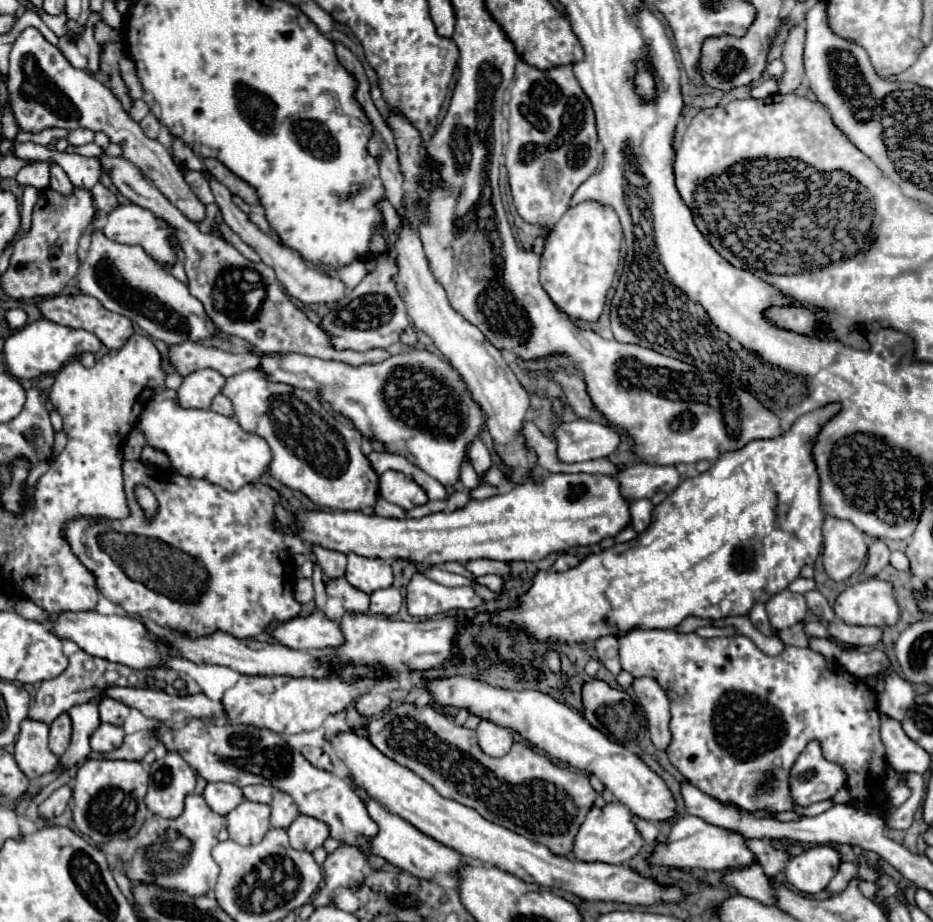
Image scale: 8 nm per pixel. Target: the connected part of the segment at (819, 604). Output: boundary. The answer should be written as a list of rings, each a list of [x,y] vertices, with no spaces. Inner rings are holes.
[[[812,590],[812,592],[806,592],[804,594],[806,596],[806,602],[808,602],[808,608],[818,616],[818,618],[822,618],[824,622],[828,622],[828,624],[832,624],[834,622],[834,610],[832,610],[832,606],[826,602],[826,598],[820,594],[820,592],[816,592],[816,590]]]

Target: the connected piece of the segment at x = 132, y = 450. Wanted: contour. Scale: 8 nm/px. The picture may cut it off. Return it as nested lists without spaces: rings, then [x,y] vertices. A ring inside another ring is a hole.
[[[134,428],[134,430],[130,432],[130,436],[128,436],[128,440],[126,440],[124,458],[134,458],[134,460],[138,460],[144,444],[146,444],[146,438],[144,438],[144,434],[142,434],[138,428]]]

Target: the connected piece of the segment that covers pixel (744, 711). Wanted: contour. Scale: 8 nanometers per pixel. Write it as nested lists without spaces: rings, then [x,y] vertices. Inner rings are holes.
[[[630,630],[630,632],[626,632],[624,636],[620,636],[618,638],[618,644],[622,642],[622,668],[626,670],[626,672],[630,672],[632,676],[650,676],[650,678],[654,678],[662,688],[664,688],[664,692],[668,694],[668,700],[670,700],[670,710],[672,710],[672,720],[670,720],[670,730],[672,730],[672,742],[670,742],[670,746],[668,746],[668,750],[666,750],[666,754],[668,754],[668,758],[670,758],[670,762],[688,778],[688,782],[690,784],[694,784],[696,788],[700,788],[702,792],[706,792],[708,796],[714,796],[714,798],[718,798],[718,800],[722,800],[722,802],[732,802],[732,804],[736,804],[738,808],[742,808],[742,810],[748,810],[748,812],[758,812],[758,810],[764,810],[764,812],[784,812],[784,810],[792,810],[794,808],[794,804],[792,804],[792,798],[788,796],[788,772],[790,772],[790,766],[792,766],[792,762],[796,762],[796,758],[800,756],[800,752],[806,748],[806,744],[810,742],[810,740],[820,740],[822,742],[822,752],[824,752],[824,758],[826,760],[830,760],[830,762],[836,762],[838,766],[842,766],[844,770],[846,770],[846,774],[850,774],[852,778],[850,778],[850,796],[854,796],[854,804],[856,802],[860,802],[860,810],[872,810],[872,812],[876,812],[878,816],[882,816],[884,814],[884,804],[880,804],[878,800],[874,800],[874,796],[878,796],[878,794],[872,794],[874,792],[874,788],[878,788],[880,784],[884,784],[884,780],[886,780],[886,768],[888,768],[888,762],[886,762],[886,756],[884,756],[884,744],[882,744],[882,740],[880,740],[880,718],[878,718],[878,704],[876,704],[876,696],[874,696],[874,692],[872,692],[872,688],[868,688],[862,680],[858,680],[858,678],[854,678],[852,674],[846,674],[846,670],[842,670],[842,668],[838,668],[834,662],[828,662],[828,660],[824,660],[818,652],[814,652],[814,650],[810,650],[810,648],[796,648],[796,646],[786,646],[784,648],[784,652],[782,654],[778,654],[778,656],[768,656],[768,654],[764,654],[764,652],[760,652],[758,648],[756,648],[756,644],[750,640],[750,638],[746,638],[746,636],[716,636],[716,638],[700,638],[698,634],[694,634],[694,632],[690,632],[690,634],[676,634],[674,630]]]

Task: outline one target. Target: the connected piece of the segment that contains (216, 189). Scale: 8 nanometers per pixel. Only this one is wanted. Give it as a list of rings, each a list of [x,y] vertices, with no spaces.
[[[210,178],[210,186],[212,186],[212,192],[214,192],[214,196],[216,196],[216,204],[218,204],[218,208],[220,208],[222,216],[224,216],[226,224],[228,224],[248,246],[252,246],[252,248],[258,252],[258,256],[262,258],[264,264],[268,264],[270,268],[274,268],[278,280],[282,282],[284,290],[286,290],[292,298],[296,298],[296,300],[300,300],[300,302],[304,302],[304,304],[316,304],[316,302],[320,302],[320,304],[334,304],[334,302],[338,302],[338,300],[342,300],[342,298],[346,296],[346,286],[342,284],[342,280],[330,278],[330,276],[326,276],[326,274],[322,274],[322,272],[316,272],[312,266],[308,266],[308,264],[302,260],[302,256],[300,256],[298,252],[294,252],[294,250],[290,250],[290,248],[274,242],[268,234],[260,232],[258,226],[254,226],[254,224],[248,220],[248,216],[232,202],[232,194],[230,194],[230,190],[226,190],[226,186],[222,186],[222,184],[220,184],[218,180],[214,180],[214,178]]]

